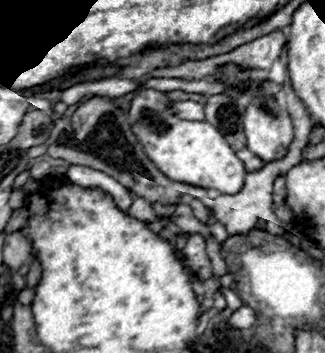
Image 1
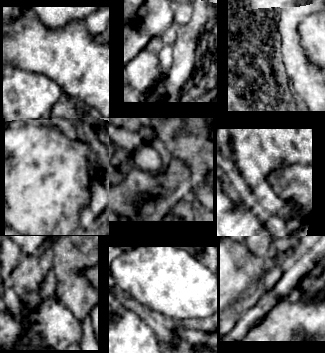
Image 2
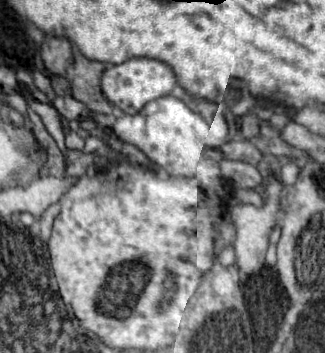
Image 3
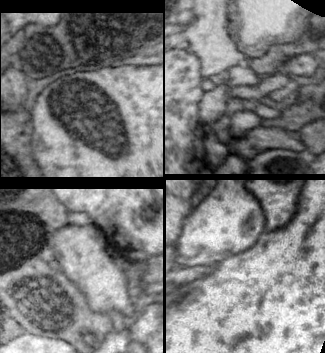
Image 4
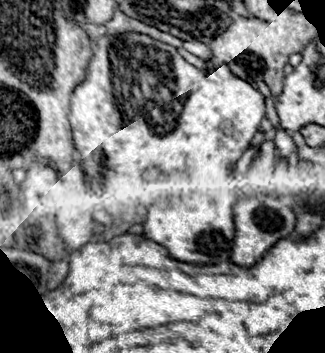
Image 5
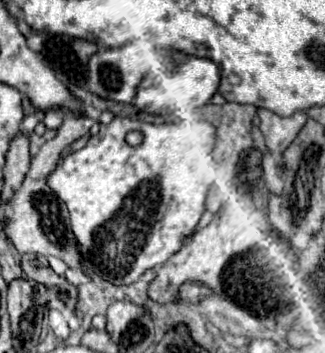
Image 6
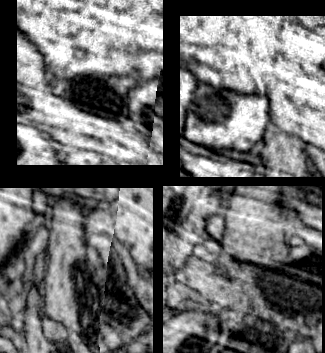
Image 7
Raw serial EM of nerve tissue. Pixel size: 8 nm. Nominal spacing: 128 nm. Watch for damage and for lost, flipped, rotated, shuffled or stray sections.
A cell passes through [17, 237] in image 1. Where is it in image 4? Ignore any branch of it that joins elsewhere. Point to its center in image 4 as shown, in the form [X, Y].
[82, 252]

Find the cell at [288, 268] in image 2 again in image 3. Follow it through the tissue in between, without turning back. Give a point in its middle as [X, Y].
[45, 190]

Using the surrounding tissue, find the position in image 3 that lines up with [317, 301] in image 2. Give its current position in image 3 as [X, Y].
[113, 193]

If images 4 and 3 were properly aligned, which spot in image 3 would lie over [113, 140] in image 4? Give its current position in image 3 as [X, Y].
[145, 257]

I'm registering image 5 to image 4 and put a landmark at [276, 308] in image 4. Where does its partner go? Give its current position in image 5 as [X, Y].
[191, 321]

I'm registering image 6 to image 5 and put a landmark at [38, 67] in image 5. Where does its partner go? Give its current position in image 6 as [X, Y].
[193, 306]

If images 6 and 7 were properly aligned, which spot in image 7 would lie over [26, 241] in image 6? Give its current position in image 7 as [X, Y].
[44, 319]

